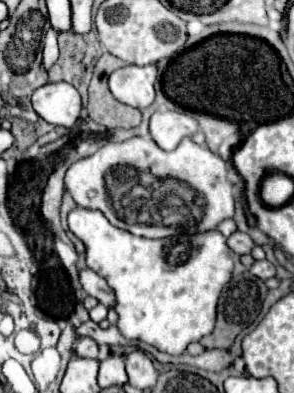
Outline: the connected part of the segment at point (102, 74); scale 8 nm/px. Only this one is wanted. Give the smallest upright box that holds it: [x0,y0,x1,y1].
[88,54,142,130]

